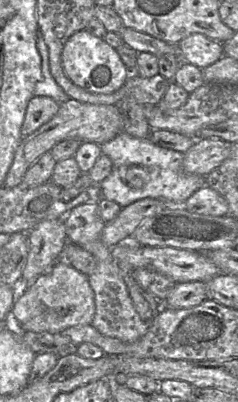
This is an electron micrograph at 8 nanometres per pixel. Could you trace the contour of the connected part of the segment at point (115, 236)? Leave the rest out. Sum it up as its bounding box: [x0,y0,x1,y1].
[101,198,167,248]

